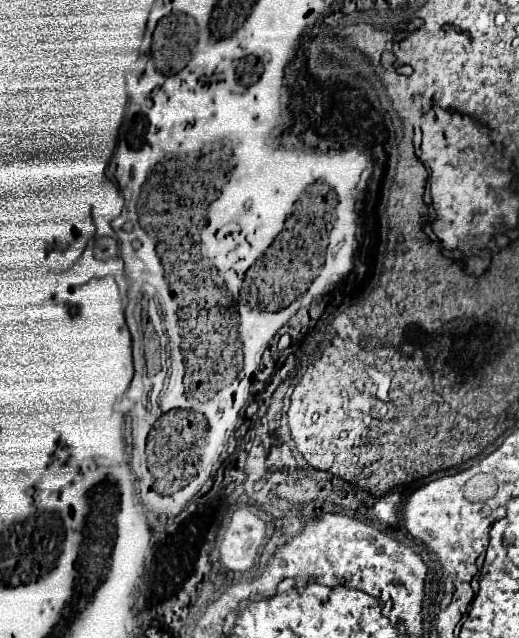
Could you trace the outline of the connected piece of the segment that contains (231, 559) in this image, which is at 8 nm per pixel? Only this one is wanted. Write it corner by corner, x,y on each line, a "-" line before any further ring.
235,509
221,541
221,563
231,571
249,571
265,541
265,521
249,509

